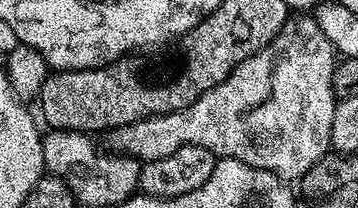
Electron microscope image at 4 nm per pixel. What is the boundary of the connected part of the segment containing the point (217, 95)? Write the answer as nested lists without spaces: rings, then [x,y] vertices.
[[[287,17],[285,24],[280,28],[280,32],[263,50],[256,52],[248,60],[244,60],[240,63],[226,79],[220,84],[216,84],[216,88],[204,92],[188,108],[184,108],[180,112],[172,112],[171,114],[157,114],[151,118],[145,118],[139,122],[121,126],[116,132],[116,138],[118,138],[117,149],[121,151],[121,153],[131,154],[132,157],[143,163],[151,162],[152,160],[161,160],[164,156],[172,156],[172,152],[176,152],[176,148],[203,146],[204,148],[208,148],[208,152],[212,152],[218,158],[235,158],[244,164],[248,164],[252,168],[264,168],[268,172],[275,174],[277,178],[283,180],[291,180],[290,178],[299,180],[318,160],[320,160],[321,157],[327,154],[327,151],[331,149],[330,137],[332,136],[334,107],[336,105],[336,95],[334,93],[333,83],[335,65],[336,51],[334,45],[330,43],[328,36],[324,36],[324,32],[320,32],[320,24],[318,23],[317,17]]]

